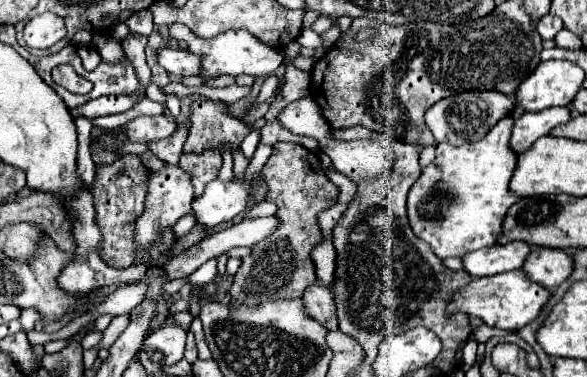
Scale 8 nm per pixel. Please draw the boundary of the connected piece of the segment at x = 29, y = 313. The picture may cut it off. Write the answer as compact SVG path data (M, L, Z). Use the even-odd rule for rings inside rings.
M28 308L28 310L22 310L22 314L20 314L20 324L22 324L22 330L24 332L30 332L32 328L34 328L34 322L36 320L40 320L42 316L34 310L34 308Z

